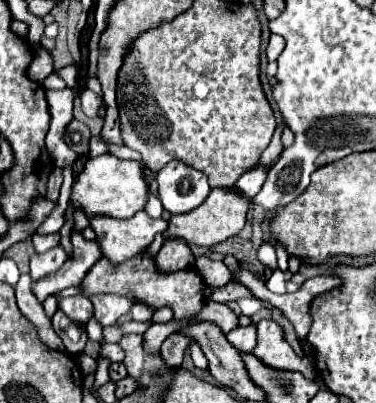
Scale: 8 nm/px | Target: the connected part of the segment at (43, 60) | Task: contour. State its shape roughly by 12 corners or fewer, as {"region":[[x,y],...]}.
{"region":[[41,47],[35,51],[27,75],[43,83],[53,73],[53,59]]}

